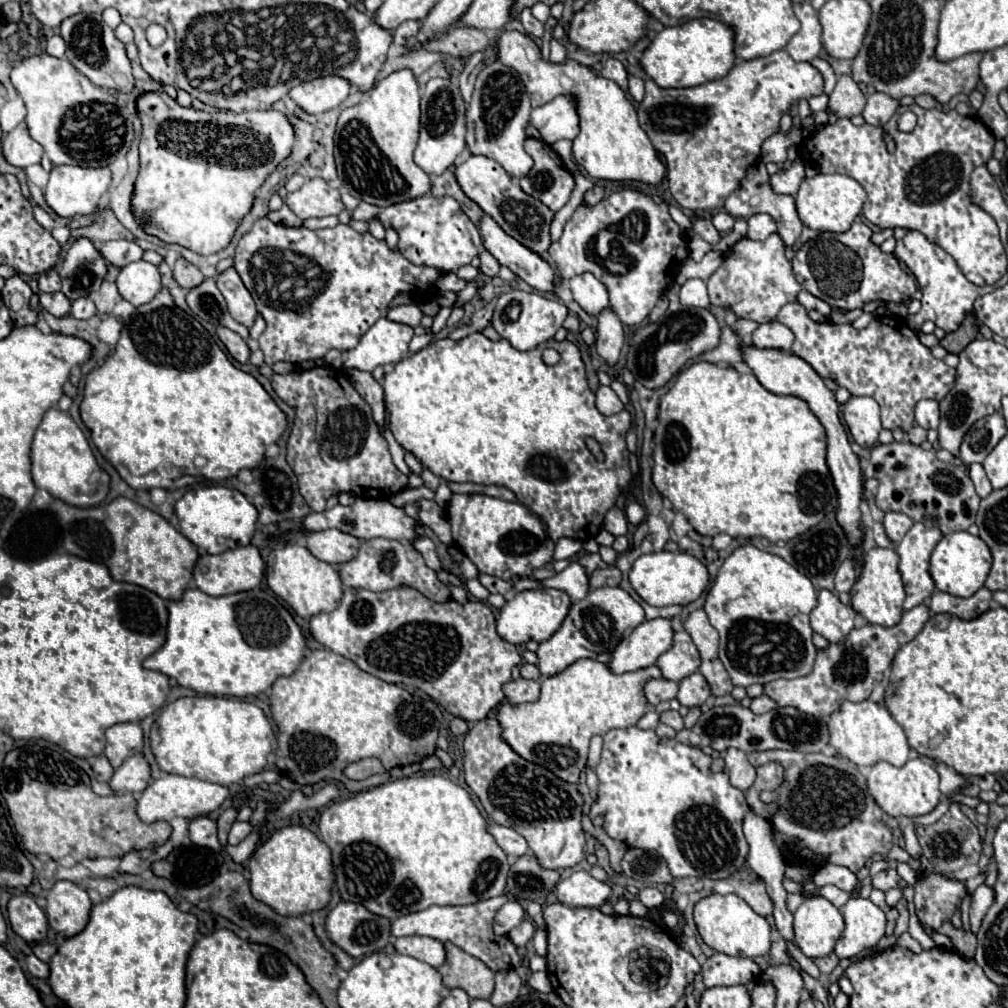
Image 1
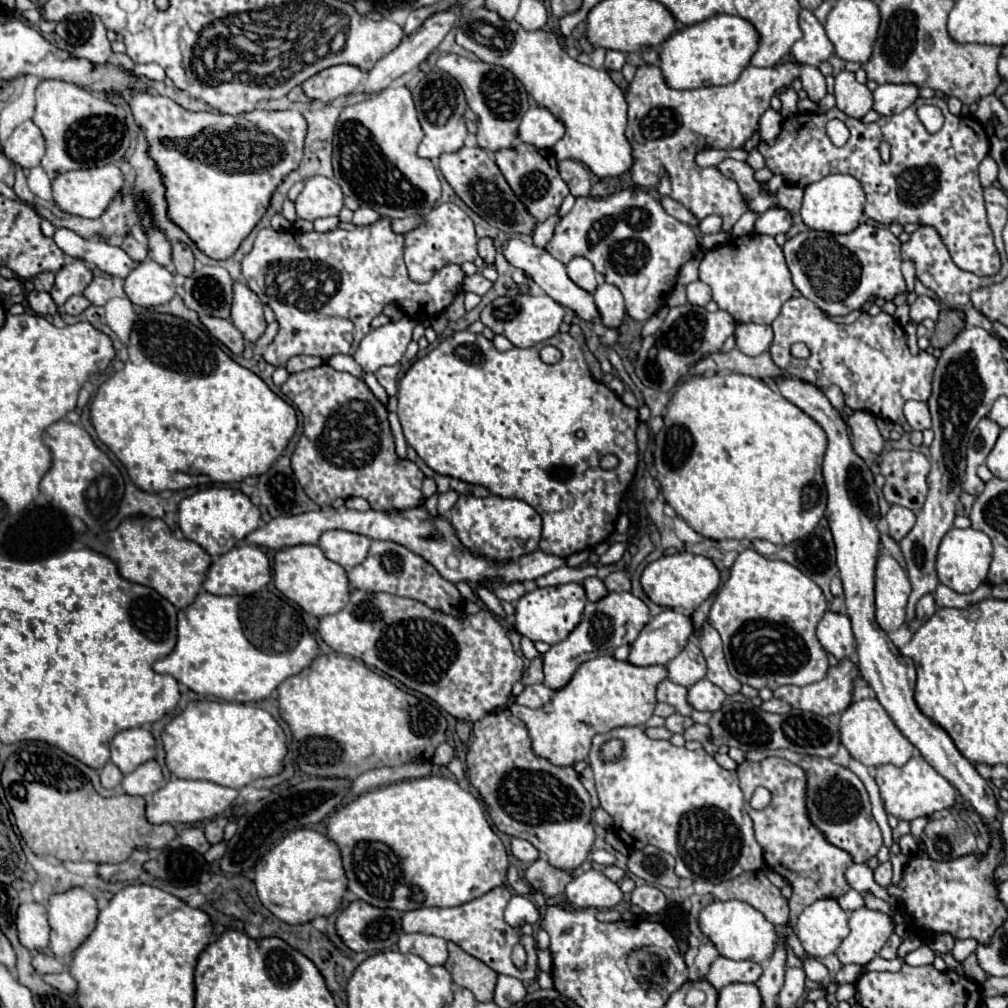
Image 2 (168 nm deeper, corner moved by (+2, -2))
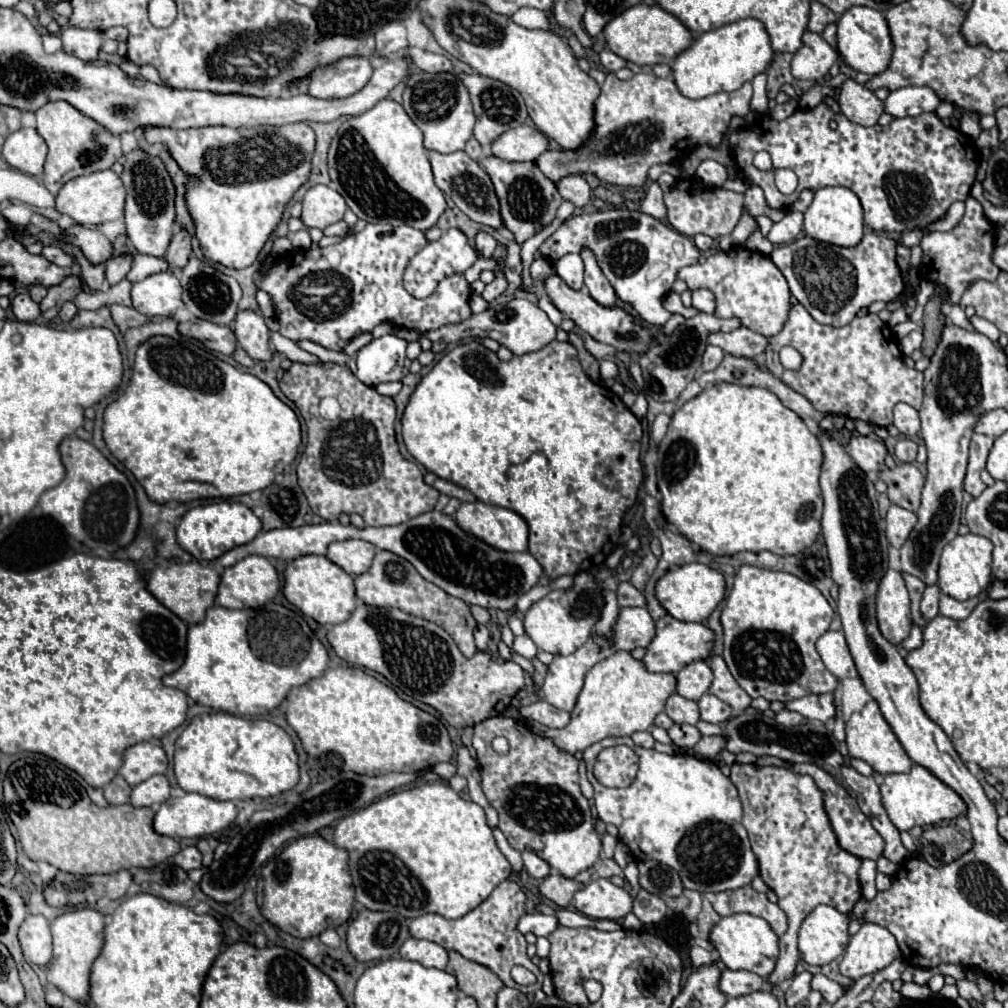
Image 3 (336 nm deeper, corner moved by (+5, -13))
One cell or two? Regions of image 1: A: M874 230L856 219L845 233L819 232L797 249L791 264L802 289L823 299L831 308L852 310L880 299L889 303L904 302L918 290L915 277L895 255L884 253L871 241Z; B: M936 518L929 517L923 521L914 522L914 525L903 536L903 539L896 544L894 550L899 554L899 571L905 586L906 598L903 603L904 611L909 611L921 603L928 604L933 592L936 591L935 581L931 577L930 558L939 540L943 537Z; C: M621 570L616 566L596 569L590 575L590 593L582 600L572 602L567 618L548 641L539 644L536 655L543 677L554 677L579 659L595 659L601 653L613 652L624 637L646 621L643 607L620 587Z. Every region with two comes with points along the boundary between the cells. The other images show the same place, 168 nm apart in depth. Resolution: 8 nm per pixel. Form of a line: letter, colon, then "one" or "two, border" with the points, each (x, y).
A: one
B: one
C: two, border (619, 586), (601, 586), (590, 590)

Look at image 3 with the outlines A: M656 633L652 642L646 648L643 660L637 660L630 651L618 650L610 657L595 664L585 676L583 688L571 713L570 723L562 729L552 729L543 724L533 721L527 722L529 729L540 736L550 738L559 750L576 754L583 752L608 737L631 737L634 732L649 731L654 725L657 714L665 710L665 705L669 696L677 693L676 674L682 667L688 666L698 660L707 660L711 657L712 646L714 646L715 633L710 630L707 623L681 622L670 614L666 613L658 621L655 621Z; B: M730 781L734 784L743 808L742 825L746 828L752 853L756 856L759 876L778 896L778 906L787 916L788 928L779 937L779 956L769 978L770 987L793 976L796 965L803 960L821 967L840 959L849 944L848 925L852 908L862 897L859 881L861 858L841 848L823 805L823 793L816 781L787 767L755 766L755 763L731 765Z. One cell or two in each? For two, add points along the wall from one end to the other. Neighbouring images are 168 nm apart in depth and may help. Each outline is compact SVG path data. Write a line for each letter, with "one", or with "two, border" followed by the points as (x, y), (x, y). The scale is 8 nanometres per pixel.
A: two, border (643, 660), (643, 664), (650, 671), (667, 671), (675, 675)
B: two, border (848, 914), (839, 911), (832, 905), (819, 904), (799, 925), (796, 943), (801, 958)

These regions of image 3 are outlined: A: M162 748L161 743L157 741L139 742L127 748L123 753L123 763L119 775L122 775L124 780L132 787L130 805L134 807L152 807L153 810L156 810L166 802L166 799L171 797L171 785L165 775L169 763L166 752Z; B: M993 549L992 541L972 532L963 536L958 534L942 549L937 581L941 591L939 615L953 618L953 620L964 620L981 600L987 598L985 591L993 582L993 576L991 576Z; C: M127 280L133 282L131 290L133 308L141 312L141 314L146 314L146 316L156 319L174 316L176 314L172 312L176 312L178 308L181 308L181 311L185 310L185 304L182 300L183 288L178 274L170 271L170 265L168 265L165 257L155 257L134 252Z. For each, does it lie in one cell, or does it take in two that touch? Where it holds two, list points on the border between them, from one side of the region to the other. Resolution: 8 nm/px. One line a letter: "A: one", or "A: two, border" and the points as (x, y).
A: two, border (164, 775), (162, 773), (151, 775), (132, 787)
B: two, border (941, 593), (946, 593), (961, 600), (971, 598), (981, 592), (984, 593)
C: two, border (169, 271), (152, 273), (133, 283)

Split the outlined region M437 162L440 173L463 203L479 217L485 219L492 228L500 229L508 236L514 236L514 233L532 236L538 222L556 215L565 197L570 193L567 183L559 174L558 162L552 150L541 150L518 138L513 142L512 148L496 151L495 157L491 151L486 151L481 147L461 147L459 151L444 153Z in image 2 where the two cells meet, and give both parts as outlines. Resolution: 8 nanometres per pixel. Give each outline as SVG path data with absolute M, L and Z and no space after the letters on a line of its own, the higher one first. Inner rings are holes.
M517 138L512 148L496 151L494 159L512 191L525 204L526 210L534 219L543 222L559 212L570 190L559 174L558 162L552 150L541 150Z
M461 147L459 151L444 153L437 162L440 173L451 185L455 194L471 211L485 219L492 228L500 229L508 236L514 236L514 233L533 235L538 221L534 219L533 215L530 215L525 204L514 194L505 176L497 167L491 151L486 151L481 147Z

